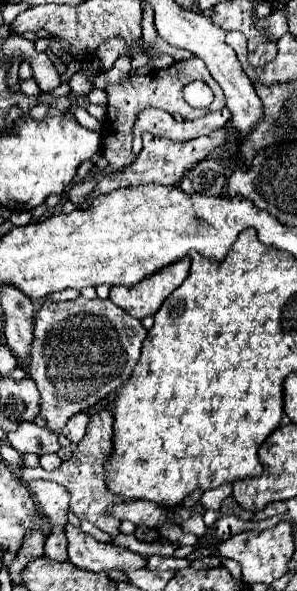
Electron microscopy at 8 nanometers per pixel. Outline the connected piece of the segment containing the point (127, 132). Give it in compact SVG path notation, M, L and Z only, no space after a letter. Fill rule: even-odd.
M191 57L187 61L179 61L179 63L173 63L171 67L167 69L159 69L159 71L151 71L147 75L131 75L127 81L123 83L117 83L117 85L107 85L105 93L109 97L109 103L107 103L107 115L105 115L105 121L103 121L103 129L101 129L101 153L103 157L109 161L109 165L97 173L95 177L89 177L81 183L73 183L67 191L67 199L71 203L75 203L77 207L83 205L83 201L89 197L89 193L95 189L99 177L107 175L107 173L113 173L113 171L121 171L125 169L125 165L131 165L135 161L133 153L131 153L131 139L133 139L132 127L135 121L135 117L147 109L147 107L159 107L159 109L165 109L167 113L171 115L181 115L183 119L197 119L197 117L203 117L207 113L207 109L193 109L185 103L183 99L183 85L195 81L195 79L201 79L205 81L207 85L213 87L213 93L215 93L215 101L211 103L211 111L217 111L217 109L223 109L225 107L225 97L223 97L223 91L221 87L215 83L215 79L211 77L211 73L207 71L205 63L199 59L199 57Z

